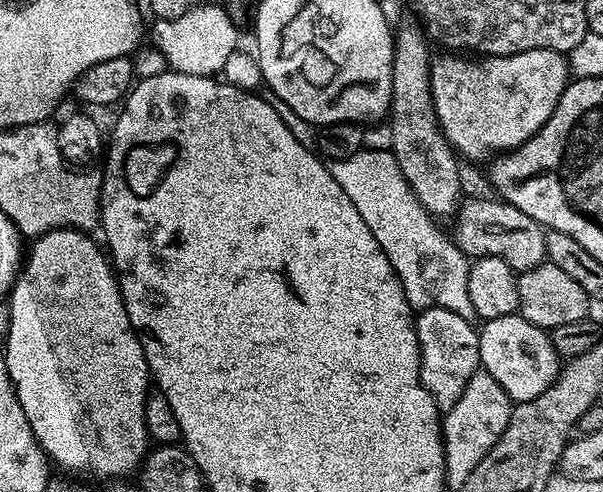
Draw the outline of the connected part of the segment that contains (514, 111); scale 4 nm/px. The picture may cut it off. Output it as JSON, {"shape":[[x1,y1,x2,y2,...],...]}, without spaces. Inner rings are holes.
{"shape":[[539,48,518,54,485,56,477,60,481,62,472,62,469,58,472,57,445,52,442,58,432,59,430,68,430,90,438,124,453,149,465,160,480,160,488,154,493,156,522,146,547,124,551,112,555,112,555,104,559,104,559,96,563,96,571,81,569,59,560,50]]}

